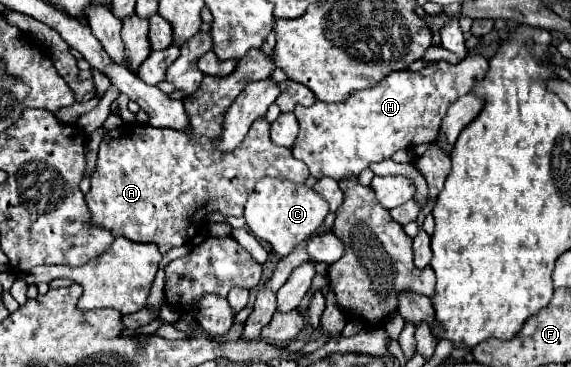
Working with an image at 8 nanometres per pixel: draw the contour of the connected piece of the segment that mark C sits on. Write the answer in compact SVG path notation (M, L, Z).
M263 177L245 203L245 221L249 231L275 249L275 253L289 255L303 239L307 239L325 221L329 213L327 201L307 185L285 181L279 177Z

